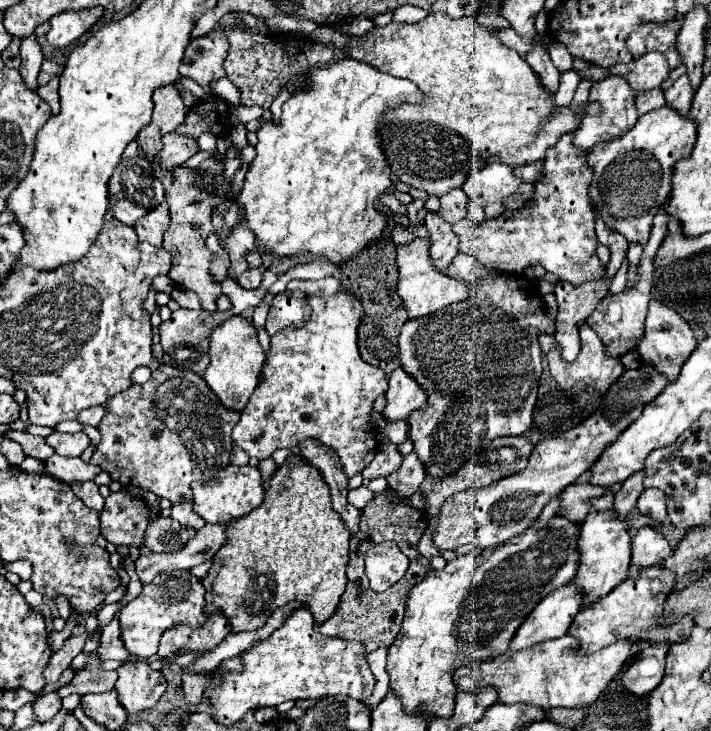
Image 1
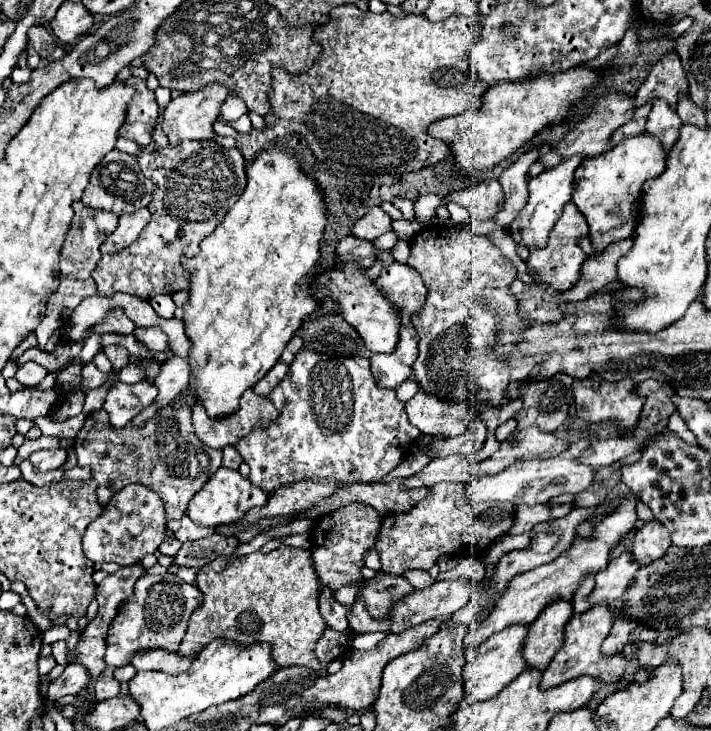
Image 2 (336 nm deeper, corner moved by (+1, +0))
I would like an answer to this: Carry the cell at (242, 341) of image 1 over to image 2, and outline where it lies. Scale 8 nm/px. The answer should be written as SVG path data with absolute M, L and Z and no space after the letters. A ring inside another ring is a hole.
M246 390L242 394L238 412L222 420L210 420L200 406L196 406L192 412L196 436L202 440L202 444L210 448L224 448L228 444L236 444L254 428L268 428L274 418L274 404L268 398L256 396L252 390Z

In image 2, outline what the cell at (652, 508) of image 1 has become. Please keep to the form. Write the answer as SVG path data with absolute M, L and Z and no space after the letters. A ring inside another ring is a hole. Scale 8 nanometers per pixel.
M654 520L636 530L630 554L636 564L648 566L650 562L662 558L668 546L670 546L670 534L658 520Z

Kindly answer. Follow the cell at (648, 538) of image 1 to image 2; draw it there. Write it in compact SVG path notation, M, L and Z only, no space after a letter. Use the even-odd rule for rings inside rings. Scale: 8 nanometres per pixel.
M628 552L610 560L606 572L600 572L596 576L596 586L590 594L590 604L594 606L594 604L600 604L604 600L616 600L618 596L622 596L638 568L640 566L632 562Z

